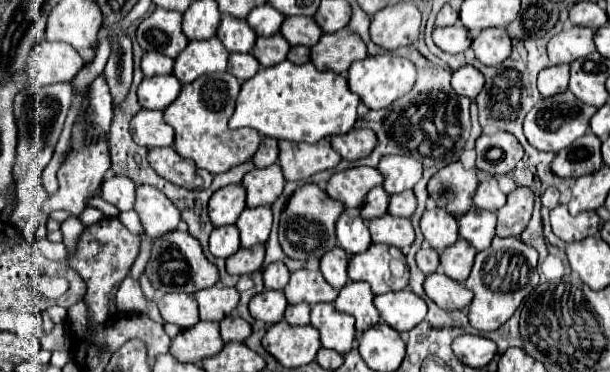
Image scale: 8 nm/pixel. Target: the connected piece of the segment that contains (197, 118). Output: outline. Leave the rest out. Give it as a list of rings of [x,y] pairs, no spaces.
[[[231,73],[203,75],[201,79],[183,85],[177,103],[173,103],[173,107],[167,107],[163,111],[165,121],[175,129],[175,151],[183,159],[191,159],[199,169],[207,169],[213,175],[225,173],[231,167],[251,161],[261,143],[259,131],[227,127],[235,111],[239,89],[241,83]]]

